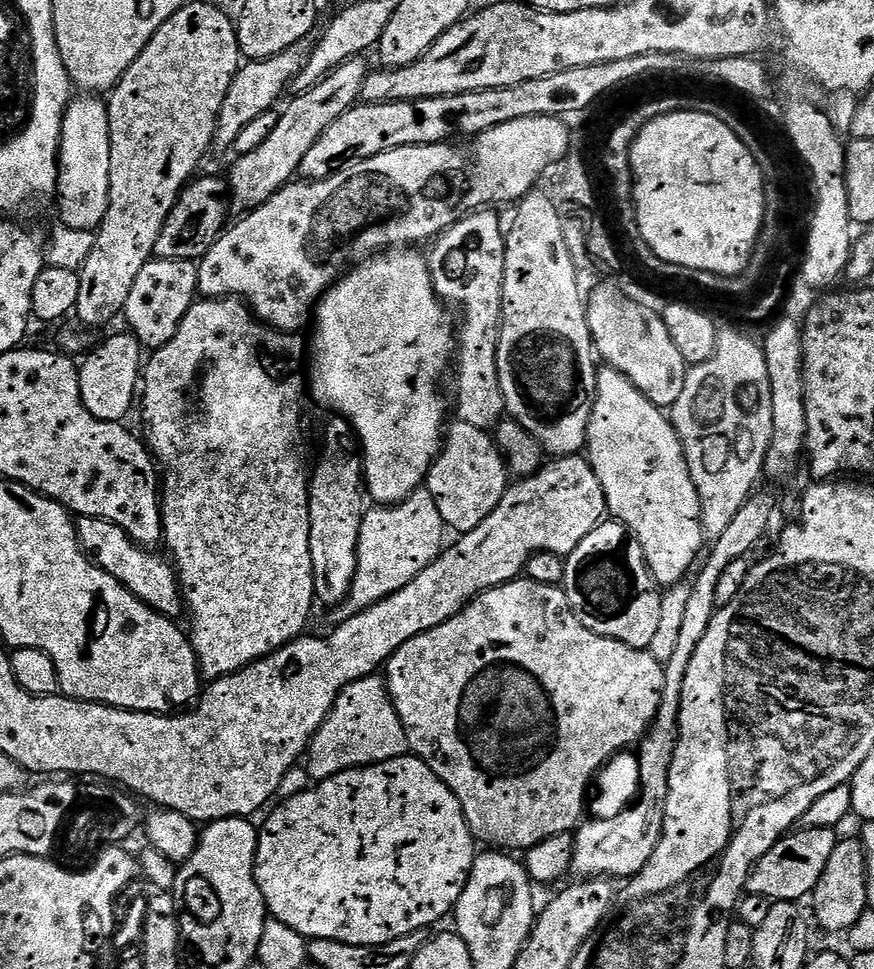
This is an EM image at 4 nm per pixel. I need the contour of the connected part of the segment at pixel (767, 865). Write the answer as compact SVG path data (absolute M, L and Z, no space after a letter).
M804 828L782 837L753 866L747 891L773 902L800 902L803 896L804 899L811 897L818 886L818 878L822 878L822 870L826 870L826 862L830 862L830 854L834 854L837 839L838 832L834 828Z

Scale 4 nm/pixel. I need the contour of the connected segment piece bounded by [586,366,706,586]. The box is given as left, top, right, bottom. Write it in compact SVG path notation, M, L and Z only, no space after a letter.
M607 366L601 367L596 374L596 401L592 403L592 417L588 423L586 459L592 464L594 474L598 474L598 482L602 482L608 512L616 515L613 517L638 538L656 583L661 586L681 583L685 579L684 575L693 571L706 544L704 523L700 521L696 480L690 474L684 447L671 419L654 402L647 400L634 386L634 382Z

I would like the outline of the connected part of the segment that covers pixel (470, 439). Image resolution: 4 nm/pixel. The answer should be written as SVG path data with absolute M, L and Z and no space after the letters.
M459 422L453 424L453 428L451 425L447 429L442 440L440 455L436 457L428 472L426 491L436 498L438 510L442 514L445 525L451 531L453 528L456 534L463 534L473 532L478 525L486 522L490 510L494 510L494 506L498 506L498 502L502 502L506 490L510 487L510 473L495 439L485 429Z

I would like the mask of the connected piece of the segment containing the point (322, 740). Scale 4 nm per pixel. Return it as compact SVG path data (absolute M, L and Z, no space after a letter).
M373 674L358 682L350 682L340 691L330 714L324 719L322 726L308 744L306 767L313 782L319 782L339 772L345 772L351 768L365 768L367 764L381 764L399 756L407 756L409 752L406 730L398 718L398 710L394 710L388 685L379 675Z

